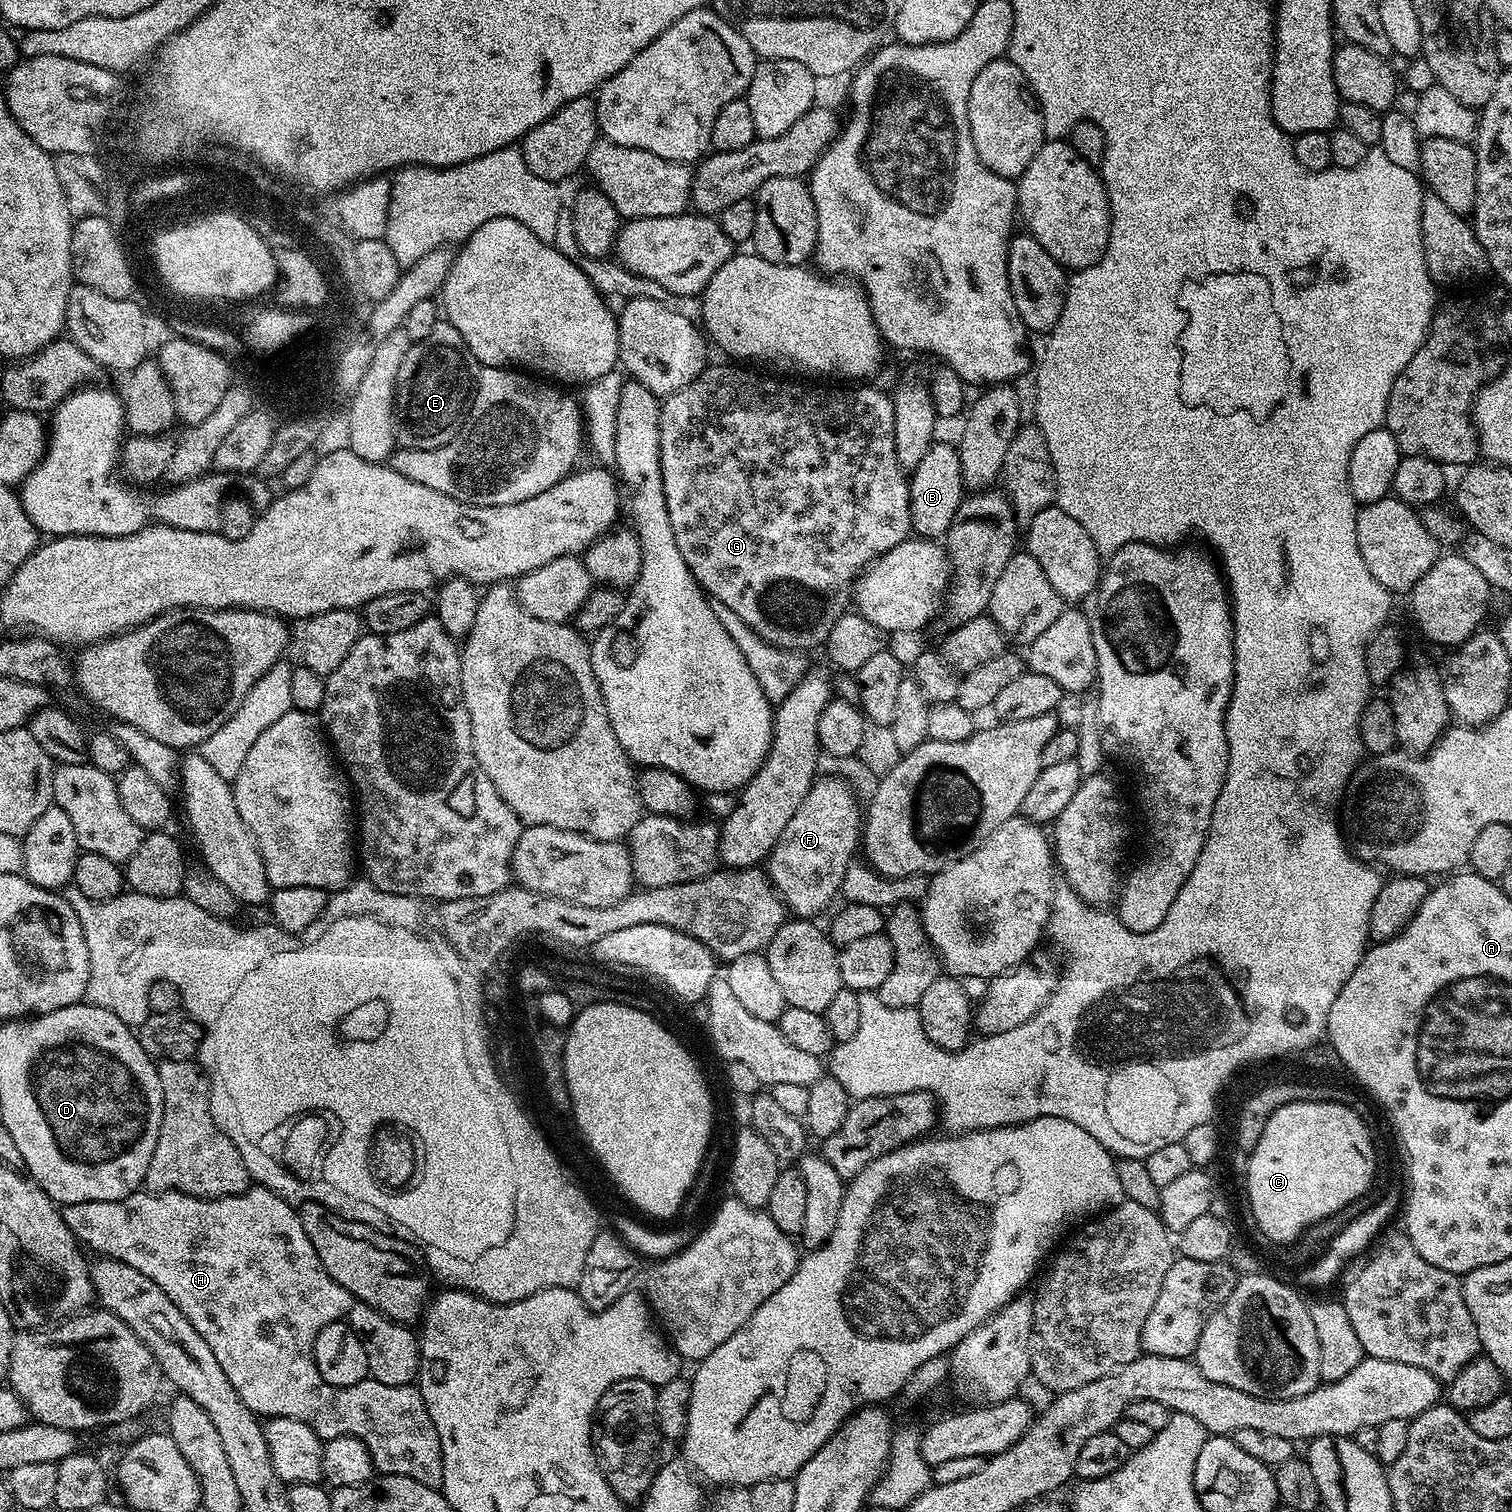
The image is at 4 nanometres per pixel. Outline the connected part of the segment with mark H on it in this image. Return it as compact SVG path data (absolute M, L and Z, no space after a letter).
M250 1186L237 1196L209 1198L191 1196L185 1192L151 1193L147 1190L137 1190L121 1200L66 1204L63 1205L62 1211L66 1226L75 1234L77 1241L85 1249L93 1248L96 1254L101 1257L126 1262L126 1266L134 1266L134 1270L146 1274L146 1278L158 1282L158 1286L162 1286L162 1290L166 1290L170 1302L174 1302L174 1306L178 1306L178 1310L182 1310L182 1314L186 1314L190 1326L194 1326L194 1330L198 1330L198 1334L202 1334L202 1338L206 1338L206 1346L210 1346L210 1350L214 1350L214 1358L218 1358L218 1366L222 1366L226 1378L230 1378L230 1386L234 1386L234 1390L238 1390L238 1398L242 1398L242 1402L246 1402L246 1406L250 1406L250 1410L257 1416L261 1418L281 1416L282 1418L301 1420L309 1424L323 1441L333 1440L339 1436L353 1436L368 1447L373 1469L379 1475L414 1478L431 1488L440 1488L443 1485L444 1455L442 1454L442 1446L438 1438L438 1430L434 1430L434 1422L426 1410L426 1402L422 1398L419 1387L412 1384L386 1386L382 1382L369 1378L349 1388L336 1388L322 1378L314 1358L314 1346L318 1334L335 1320L344 1320L354 1301L351 1294L342 1286L338 1286L338 1282L334 1282L334 1278L330 1278L330 1274L326 1272L326 1267L322 1266L318 1251L314 1250L314 1243L303 1230L299 1211L287 1200L282 1199L277 1192L272 1192L263 1186Z

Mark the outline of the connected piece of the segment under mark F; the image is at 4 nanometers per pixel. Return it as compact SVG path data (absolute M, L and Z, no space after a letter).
M821 775L810 786L806 798L802 798L802 806L794 810L794 818L786 822L786 830L782 830L782 838L772 847L766 861L768 881L776 887L777 894L784 901L785 909L796 918L816 918L816 915L839 894L845 887L844 875L854 863L858 845L862 840L862 808L856 805L857 793L847 780L839 776Z

